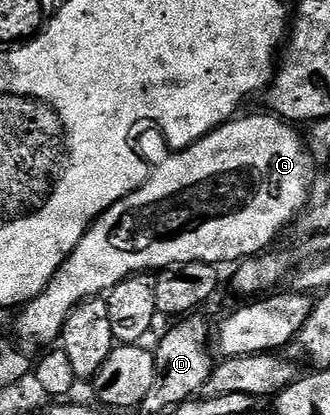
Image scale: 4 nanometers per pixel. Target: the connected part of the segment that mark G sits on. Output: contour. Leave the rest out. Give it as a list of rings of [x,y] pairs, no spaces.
[[[273,115],[265,116],[266,117],[239,116],[237,119],[231,119],[227,121],[226,124],[221,125],[218,129],[213,129],[208,135],[204,135],[204,139],[192,143],[186,149],[179,149],[171,152],[169,154],[171,157],[164,158],[159,165],[155,164],[150,177],[141,187],[136,191],[129,193],[124,199],[117,201],[107,213],[102,214],[102,216],[90,226],[89,231],[82,236],[80,243],[72,251],[70,258],[59,267],[57,273],[54,274],[54,278],[44,287],[42,294],[40,294],[39,297],[32,298],[31,301],[28,301],[25,305],[21,306],[19,313],[22,314],[18,317],[19,335],[17,334],[17,336],[21,338],[23,342],[39,341],[42,345],[47,344],[46,346],[57,342],[62,336],[62,328],[68,319],[68,315],[80,302],[101,298],[107,291],[115,289],[124,279],[128,279],[132,273],[161,271],[169,269],[171,265],[196,263],[197,261],[203,261],[209,265],[222,267],[225,266],[225,261],[241,263],[248,257],[257,257],[259,253],[269,250],[271,246],[273,246],[270,244],[277,239],[278,232],[280,232],[294,216],[295,220],[295,218],[307,208],[308,202],[311,200],[310,188],[314,185],[314,161],[310,158],[310,153],[306,150],[306,145],[302,142],[301,135],[294,130],[297,128],[295,128],[293,124],[283,121],[280,117],[275,117]]]

